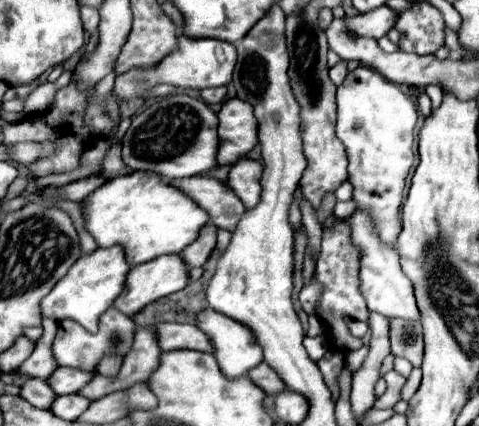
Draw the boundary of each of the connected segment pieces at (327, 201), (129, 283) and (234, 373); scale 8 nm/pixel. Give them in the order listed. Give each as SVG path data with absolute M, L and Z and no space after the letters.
M326 194L326 196L324 196L320 209L315 210L315 214L320 224L323 225L324 220L332 215L336 202L337 199L334 194Z
M168 254L168 256L154 258L152 262L132 266L132 270L128 272L124 294L120 294L120 298L116 298L114 308L118 308L126 316L134 316L146 304L150 304L150 302L154 302L154 300L158 300L162 296L168 296L172 292L182 290L188 284L188 266L184 266L186 262L180 260L180 258L182 256L178 256L178 254Z
M206 308L196 314L196 326L212 342L220 372L226 378L242 378L262 360L260 346L248 338L248 330L244 330L238 322Z

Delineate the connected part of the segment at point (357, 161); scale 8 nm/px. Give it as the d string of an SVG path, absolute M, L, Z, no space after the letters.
M358 66L348 72L346 80L338 88L338 126L336 134L346 146L348 154L348 180L354 186L356 206L364 206L372 212L380 238L394 246L396 236L402 230L400 206L404 180L414 162L414 124L418 118L414 100L404 90L386 80L382 74L367 67Z

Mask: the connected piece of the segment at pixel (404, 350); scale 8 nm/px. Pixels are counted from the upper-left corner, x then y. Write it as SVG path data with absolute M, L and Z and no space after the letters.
M388 318L388 322L390 322L392 354L410 360L412 366L418 368L422 364L422 354L424 354L420 322L402 320L402 318Z

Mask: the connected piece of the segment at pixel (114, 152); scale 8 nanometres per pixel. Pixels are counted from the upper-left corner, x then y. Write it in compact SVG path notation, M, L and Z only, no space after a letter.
M114 146L106 158L104 158L104 164L102 164L102 176L106 178L116 178L116 176L122 176L122 174L128 174L130 170L124 166L122 158L120 158L120 146Z

